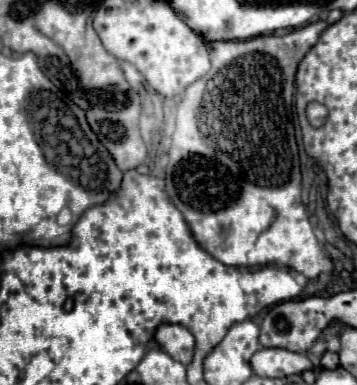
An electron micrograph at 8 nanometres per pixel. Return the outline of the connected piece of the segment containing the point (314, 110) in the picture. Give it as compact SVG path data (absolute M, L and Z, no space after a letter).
M312 102L312 104L308 104L308 108L306 108L306 116L308 116L308 120L310 120L310 124L312 126L322 126L324 124L324 120L326 120L326 108L322 106L322 104L318 104L318 102Z

